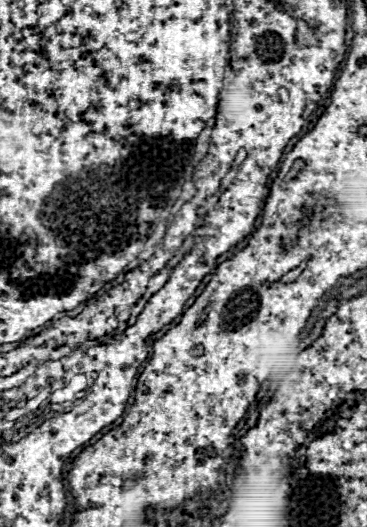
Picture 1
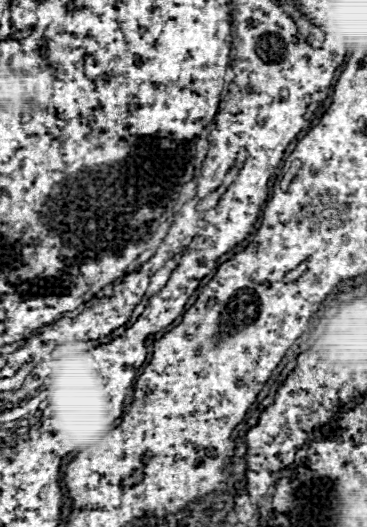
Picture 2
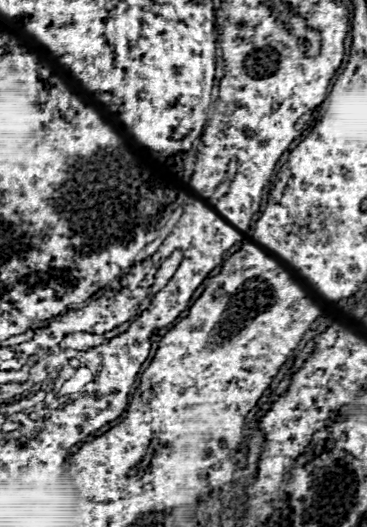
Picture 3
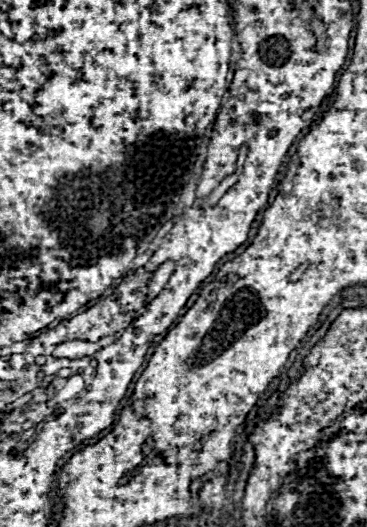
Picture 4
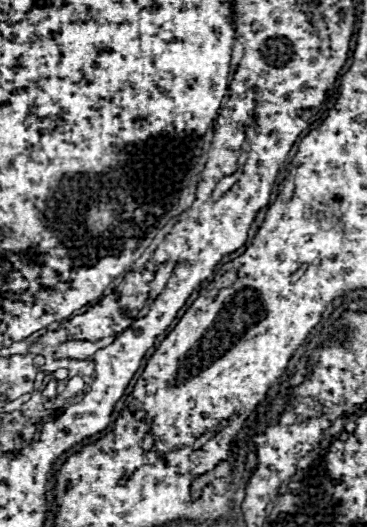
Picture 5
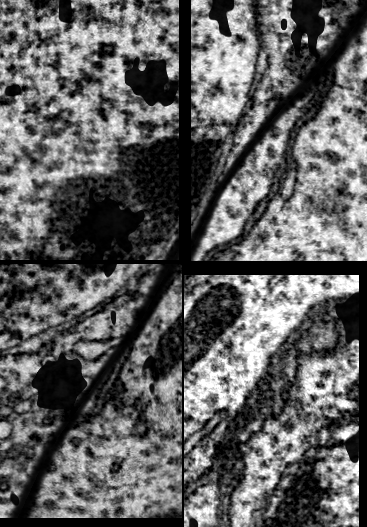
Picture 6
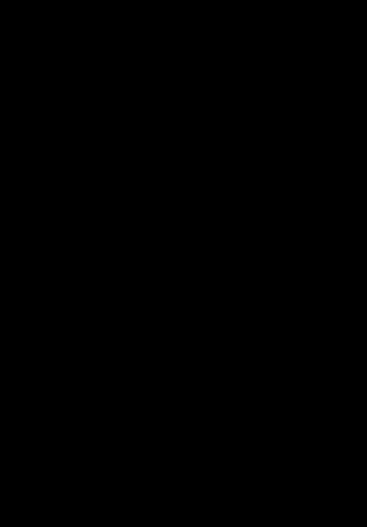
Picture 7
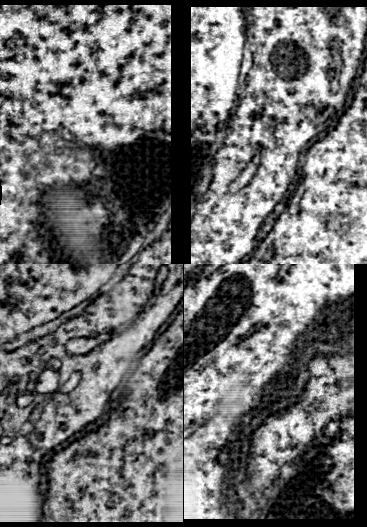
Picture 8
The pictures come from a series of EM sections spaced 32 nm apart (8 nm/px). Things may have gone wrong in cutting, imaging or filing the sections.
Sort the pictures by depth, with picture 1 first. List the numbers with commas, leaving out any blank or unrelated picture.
1, 2, 3, 4, 5, 6, 8

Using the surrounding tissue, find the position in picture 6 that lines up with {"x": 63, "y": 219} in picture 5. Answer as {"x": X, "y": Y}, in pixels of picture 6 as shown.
{"x": 70, "y": 223}

